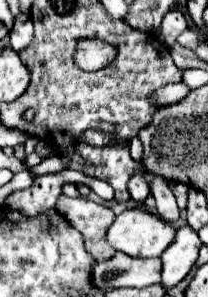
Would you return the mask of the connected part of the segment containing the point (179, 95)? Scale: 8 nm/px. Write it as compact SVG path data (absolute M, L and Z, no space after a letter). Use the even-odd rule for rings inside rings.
M170 84L164 88L164 98L154 98L154 100L158 102L158 106L174 104L174 102L180 102L182 98L186 98L186 92L190 92L190 88L186 84Z

